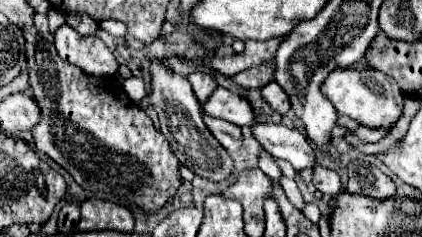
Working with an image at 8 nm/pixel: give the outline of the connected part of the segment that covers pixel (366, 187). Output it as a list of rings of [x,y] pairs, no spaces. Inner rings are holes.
[[[352,159],[348,163],[348,193],[368,195],[374,199],[386,199],[396,195],[396,185],[392,179],[382,173],[380,167],[364,161],[364,159]]]

